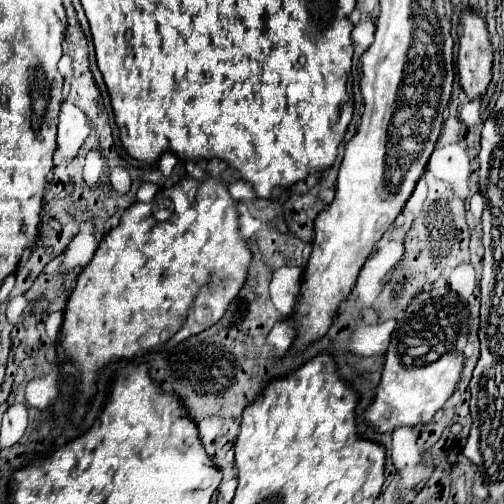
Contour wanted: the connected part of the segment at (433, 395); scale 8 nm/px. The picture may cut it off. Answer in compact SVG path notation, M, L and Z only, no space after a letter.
M435 284L435 288L427 292L419 292L415 300L411 300L405 316L397 322L393 332L389 350L385 354L385 366L381 374L381 382L377 384L375 398L371 406L365 410L365 420L381 434L393 432L401 426L419 426L433 420L435 412L443 408L447 398L451 398L459 374L463 368L463 348L467 344L467 328L469 328L469 312L463 302L449 290L445 284Z

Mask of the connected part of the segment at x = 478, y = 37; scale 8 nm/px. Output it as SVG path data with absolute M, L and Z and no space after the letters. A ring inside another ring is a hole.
M465 10L459 22L459 84L467 98L481 98L491 84L493 46L487 34L487 26L475 10Z

